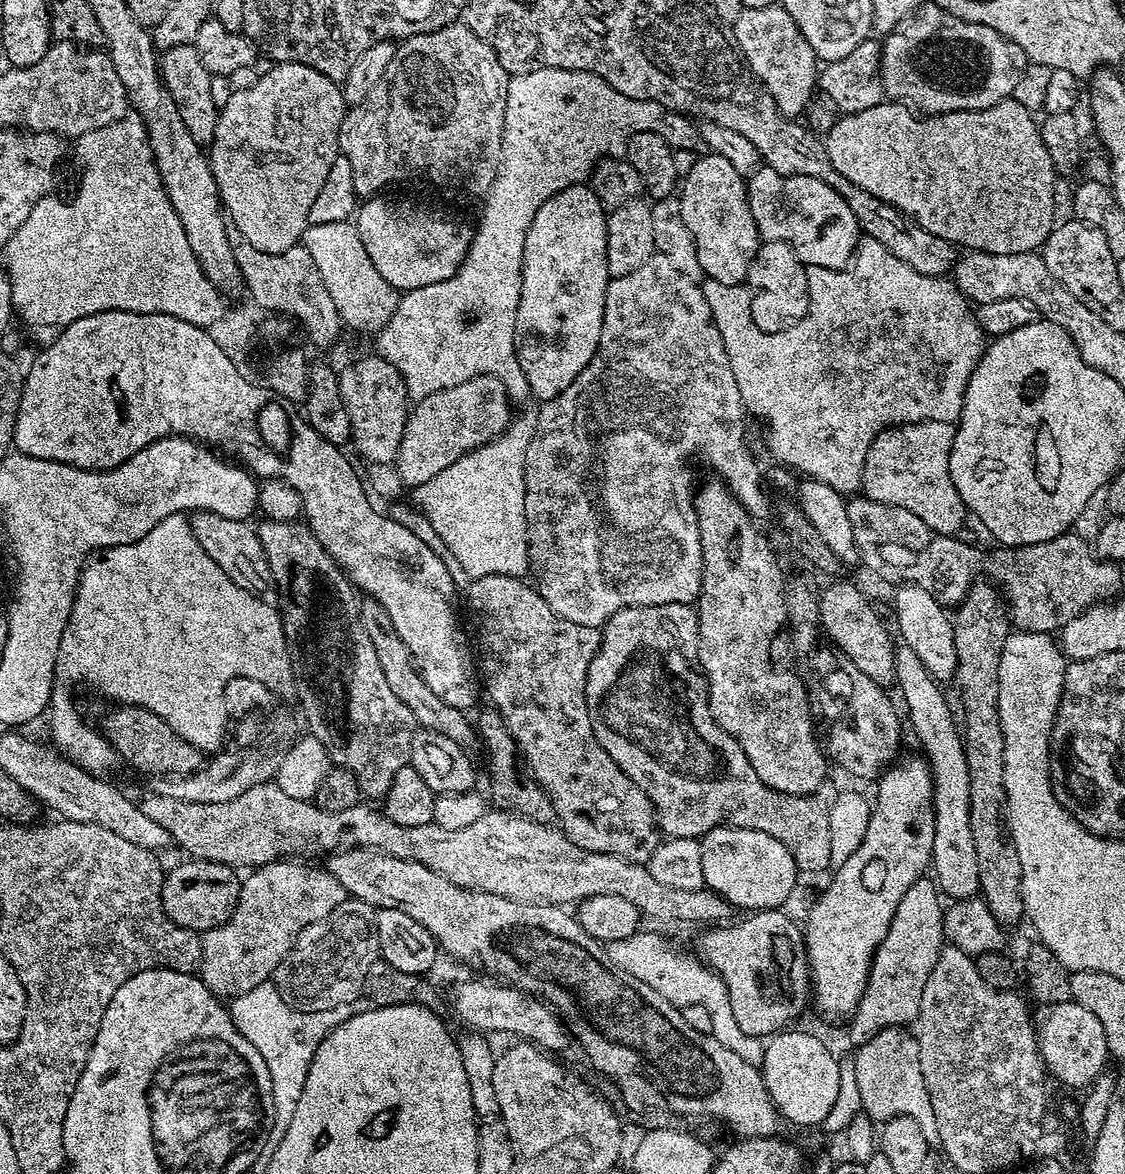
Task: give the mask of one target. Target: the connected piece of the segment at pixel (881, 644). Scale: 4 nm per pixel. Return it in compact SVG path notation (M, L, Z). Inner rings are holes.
M832 582L829 583L830 586L828 589L826 587L820 593L820 606L821 606L821 616L820 621L822 623L822 628L825 628L826 631L829 632L831 638L840 646L841 650L844 651L844 656L849 660L850 663L853 664L853 669L856 672L861 672L862 674L866 674L866 678L874 678L874 682L878 682L879 684L888 686L893 683L895 674L896 674L896 649L897 645L895 643L892 644L892 636L888 633L888 628L884 625L884 620L882 617L876 613L876 608L871 604L870 601L864 597L864 592L860 588L855 588L852 584L846 584L847 582Z

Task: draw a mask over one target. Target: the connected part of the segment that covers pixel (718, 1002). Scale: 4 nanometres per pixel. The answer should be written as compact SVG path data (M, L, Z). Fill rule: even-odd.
M645 930L615 941L614 955L626 974L634 974L638 982L646 982L646 986L658 990L658 994L662 994L662 998L669 1000L675 1008L683 1010L686 1006L706 1006L712 1018L711 1035L716 1036L722 1046L730 1046L738 1058L746 1058L746 1062L757 1066L763 1065L765 1041L744 1032L744 1025L738 1022L723 978L708 967L699 955L679 952L666 937Z

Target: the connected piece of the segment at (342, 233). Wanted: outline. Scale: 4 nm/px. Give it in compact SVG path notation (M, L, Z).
M313 223L304 233L302 244L310 250L310 254L314 254L314 260L318 262L349 329L357 328L360 332L375 334L392 321L401 306L401 293L377 270L368 253L368 245L364 243L363 235L355 223Z

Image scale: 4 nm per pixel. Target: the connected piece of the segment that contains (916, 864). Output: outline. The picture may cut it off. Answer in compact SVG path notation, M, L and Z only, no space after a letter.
M901 759L900 765L889 767L881 775L875 785L876 800L874 796L872 817L866 826L862 846L858 846L858 850L854 850L854 854L835 869L832 885L817 898L816 905L808 912L808 928L806 924L803 934L804 945L808 948L808 966L812 970L814 1004L832 1020L847 1021L859 1012L876 951L882 946L904 895L912 886L921 883L923 876L920 875L924 871L929 871L934 850L936 808L932 804L932 769L927 759L919 759Z

